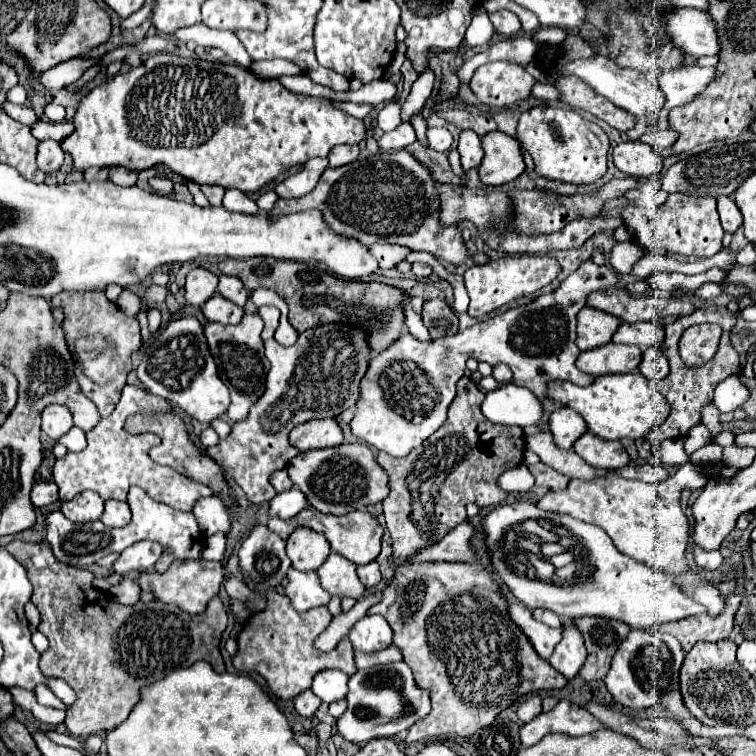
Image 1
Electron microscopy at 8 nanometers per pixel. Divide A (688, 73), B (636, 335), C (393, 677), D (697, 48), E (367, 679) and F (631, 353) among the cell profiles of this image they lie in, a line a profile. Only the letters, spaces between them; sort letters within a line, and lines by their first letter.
A
B
C E
D
F

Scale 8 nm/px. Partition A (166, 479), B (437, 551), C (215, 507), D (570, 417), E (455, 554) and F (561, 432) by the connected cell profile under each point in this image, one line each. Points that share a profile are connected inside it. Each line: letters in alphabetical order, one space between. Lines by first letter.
A
B E
C
D F

